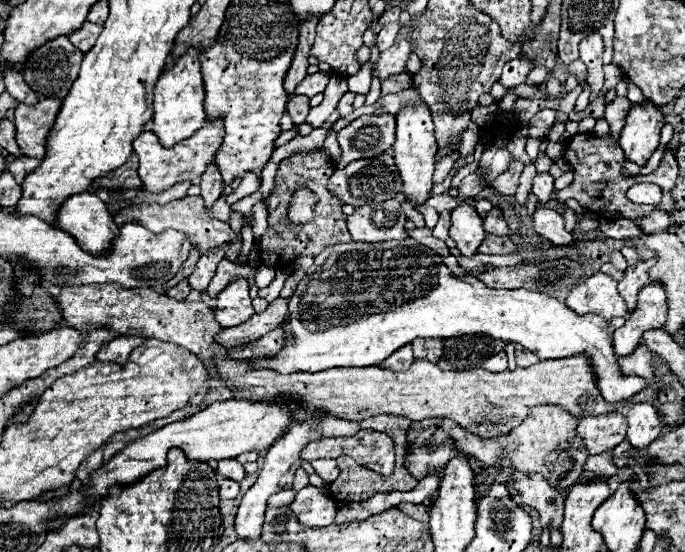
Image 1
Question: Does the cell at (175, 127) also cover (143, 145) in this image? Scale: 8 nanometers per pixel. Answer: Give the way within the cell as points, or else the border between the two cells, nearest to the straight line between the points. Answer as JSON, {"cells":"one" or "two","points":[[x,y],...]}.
{"cells":"two","points":[[152,131],[156,134],[164,148],[173,148],[176,144],[193,136],[200,128],[204,127],[207,121]]}

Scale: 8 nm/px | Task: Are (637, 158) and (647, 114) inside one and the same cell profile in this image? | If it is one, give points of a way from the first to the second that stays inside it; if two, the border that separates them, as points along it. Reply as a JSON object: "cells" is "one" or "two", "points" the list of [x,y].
{"cells":"one","points":[[640,134]]}

